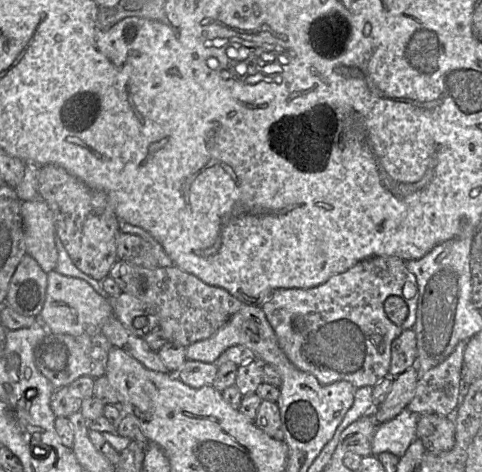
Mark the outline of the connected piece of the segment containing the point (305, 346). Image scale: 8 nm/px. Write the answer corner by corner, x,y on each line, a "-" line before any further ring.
373,256
366,258
343,273
332,276
325,283
311,288
285,288
272,292
261,305
269,323
271,324
280,348
287,358
299,370
312,374
322,385
337,381
348,381
355,388
364,386
374,387
381,379
389,375
392,342
407,329
412,329
416,323
418,301
418,286
416,277
411,273
404,260
394,256

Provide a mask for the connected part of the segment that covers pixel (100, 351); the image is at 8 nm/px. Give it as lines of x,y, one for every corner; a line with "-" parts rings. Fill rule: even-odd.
47,332
34,349
37,369
50,381
54,389
69,386
82,376
98,378
105,375
108,354
112,344
102,333
96,335
69,335

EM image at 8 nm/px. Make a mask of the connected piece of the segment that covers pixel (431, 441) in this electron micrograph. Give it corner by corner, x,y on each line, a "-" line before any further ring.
437,414
419,415
416,435
427,453
449,451
455,444
454,418

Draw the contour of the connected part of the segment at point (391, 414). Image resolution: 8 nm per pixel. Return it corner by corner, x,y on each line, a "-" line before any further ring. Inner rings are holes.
411,367
393,378
386,399
373,408
373,415
378,424
395,418
408,406
415,395
420,374
416,367

